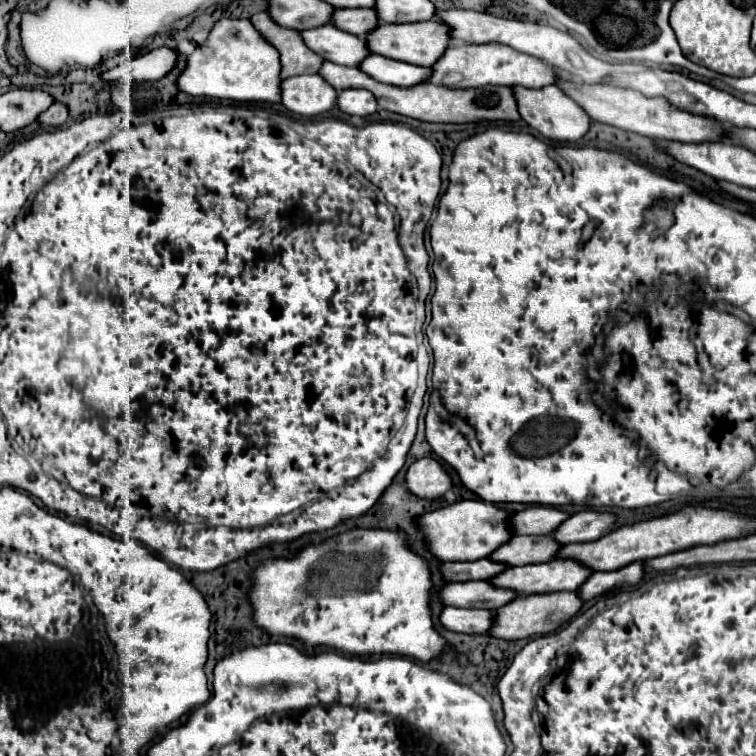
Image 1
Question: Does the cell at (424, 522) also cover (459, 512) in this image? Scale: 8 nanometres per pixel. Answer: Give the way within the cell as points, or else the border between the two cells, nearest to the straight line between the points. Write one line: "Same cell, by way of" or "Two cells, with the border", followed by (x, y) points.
Same cell, by way of (441, 519)

